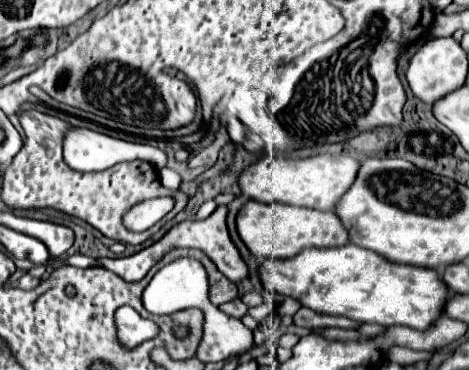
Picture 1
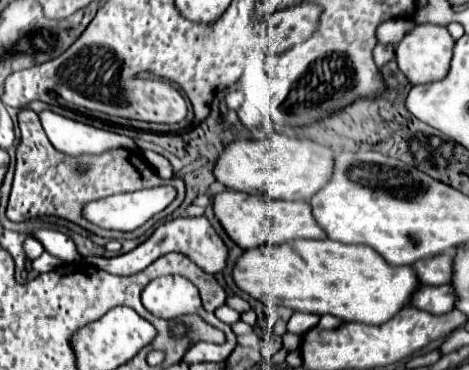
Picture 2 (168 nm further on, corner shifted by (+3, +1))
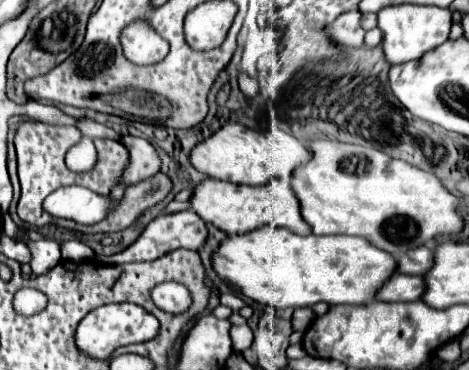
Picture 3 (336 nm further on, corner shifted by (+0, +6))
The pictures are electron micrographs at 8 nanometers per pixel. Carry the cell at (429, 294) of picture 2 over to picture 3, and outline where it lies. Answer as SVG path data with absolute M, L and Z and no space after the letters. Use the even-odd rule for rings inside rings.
M396 272L384 288L380 288L380 296L376 300L384 302L410 302L410 300L420 300L424 292L424 280L420 276L404 276Z

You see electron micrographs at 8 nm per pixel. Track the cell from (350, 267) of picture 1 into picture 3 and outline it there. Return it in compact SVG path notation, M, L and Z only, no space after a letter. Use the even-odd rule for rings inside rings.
M258 228L244 236L226 236L212 254L218 278L254 302L272 308L302 308L316 302L366 304L394 274L396 260L358 236L296 236L284 228Z

